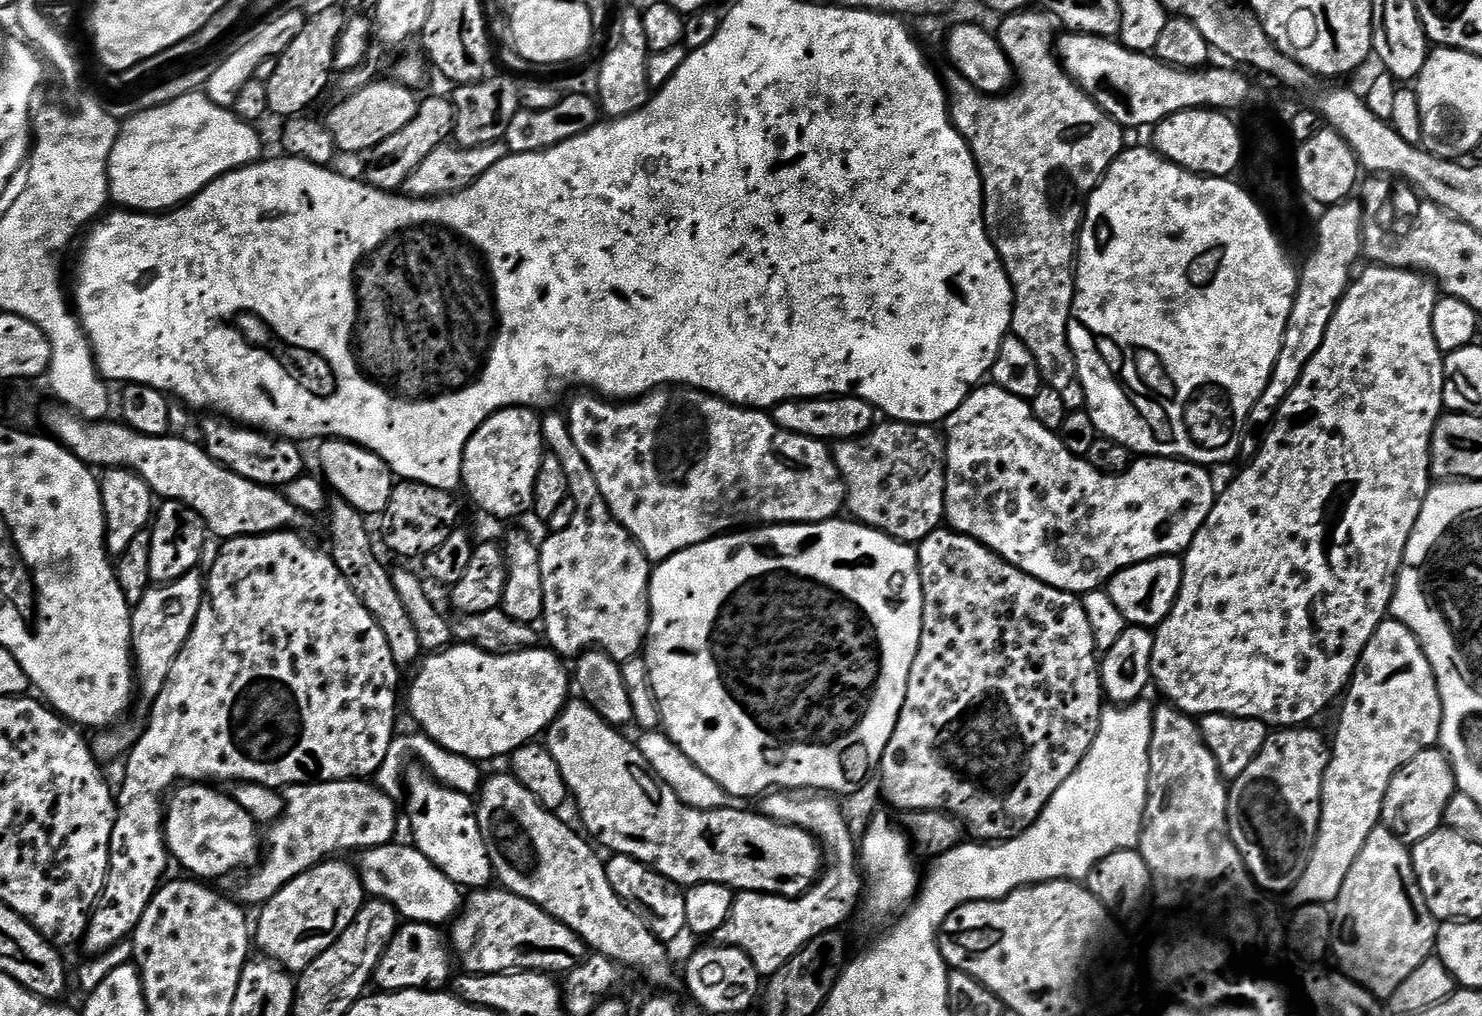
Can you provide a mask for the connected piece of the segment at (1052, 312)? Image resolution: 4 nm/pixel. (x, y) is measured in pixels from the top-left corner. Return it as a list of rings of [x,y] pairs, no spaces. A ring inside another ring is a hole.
[[[1027,10],[1025,12],[1015,12],[1013,16],[1005,16],[999,23],[1000,29],[995,29],[994,35],[997,42],[1004,47],[1006,58],[1010,58],[1012,70],[1018,83],[1011,90],[1001,95],[987,96],[984,92],[977,90],[970,82],[966,82],[966,78],[959,76],[956,71],[948,70],[948,73],[943,73],[942,76],[948,93],[948,112],[952,116],[952,125],[958,130],[958,134],[962,134],[962,138],[967,142],[970,146],[970,150],[974,154],[974,162],[978,166],[978,174],[982,178],[984,225],[988,231],[988,236],[992,239],[992,244],[996,247],[996,252],[1000,255],[1000,261],[1004,263],[1004,269],[1012,283],[1011,335],[1020,339],[1022,346],[1026,346],[1026,350],[1030,350],[1030,354],[1034,354],[1034,362],[1038,362],[1038,370],[1042,374],[1045,385],[1054,390],[1058,390],[1058,395],[1061,396],[1062,402],[1066,402],[1066,406],[1070,410],[1080,410],[1085,407],[1084,391],[1082,390],[1082,382],[1078,374],[1076,359],[1074,358],[1072,347],[1068,341],[1068,323],[1070,322],[1072,303],[1074,302],[1074,294],[1076,293],[1076,273],[1074,269],[1080,238],[1080,226],[1084,223],[1084,206],[1088,203],[1088,195],[1100,184],[1101,178],[1108,173],[1108,168],[1118,159],[1120,153],[1123,152],[1126,147],[1126,141],[1124,141],[1126,132],[1125,129],[1120,127],[1118,121],[1114,118],[1110,118],[1102,111],[1101,108],[1069,78],[1068,71],[1061,66],[1060,58],[1056,55],[1054,47],[1054,35],[1052,36],[1052,24],[1054,25],[1053,17],[1049,16],[1048,13],[1043,10]]]

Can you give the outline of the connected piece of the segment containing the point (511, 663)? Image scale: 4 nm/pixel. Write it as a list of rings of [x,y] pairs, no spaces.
[[[456,642],[419,661],[416,677],[408,688],[408,712],[416,719],[420,727],[417,729],[447,752],[477,762],[496,760],[499,756],[508,758],[523,744],[533,743],[539,732],[540,735],[547,733],[564,705],[569,703],[570,672],[564,669],[564,664],[561,657],[544,646],[521,648],[519,652],[487,652]]]

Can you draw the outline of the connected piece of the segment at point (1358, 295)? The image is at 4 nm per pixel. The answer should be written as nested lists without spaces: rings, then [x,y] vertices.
[[[1373,263],[1372,268],[1368,268],[1364,273],[1357,275],[1349,283],[1348,290],[1340,300],[1340,305],[1334,310],[1334,318],[1330,318],[1330,326],[1326,330],[1326,338],[1322,338],[1322,346],[1318,346],[1318,354],[1306,362],[1302,370],[1301,377],[1297,384],[1289,391],[1289,396],[1282,402],[1263,437],[1259,452],[1247,461],[1248,464],[1228,485],[1223,485],[1222,491],[1216,497],[1216,505],[1210,510],[1206,522],[1194,534],[1194,542],[1190,542],[1187,552],[1183,553],[1184,573],[1182,574],[1182,586],[1178,590],[1178,598],[1170,610],[1166,619],[1154,629],[1152,641],[1154,650],[1150,658],[1150,670],[1152,671],[1151,683],[1154,688],[1161,692],[1163,699],[1169,704],[1173,704],[1177,710],[1184,712],[1193,718],[1203,718],[1222,714],[1223,716],[1237,716],[1238,718],[1254,718],[1260,720],[1273,729],[1295,728],[1307,725],[1312,719],[1335,698],[1347,689],[1352,676],[1356,673],[1356,668],[1360,664],[1360,655],[1366,650],[1370,638],[1378,630],[1378,626],[1389,615],[1392,606],[1392,596],[1396,593],[1396,579],[1400,577],[1400,567],[1404,561],[1404,551],[1410,542],[1410,534],[1418,522],[1418,514],[1422,510],[1422,502],[1426,502],[1426,494],[1434,483],[1432,474],[1432,463],[1430,462],[1430,446],[1432,445],[1432,435],[1439,422],[1444,407],[1444,357],[1445,353],[1440,351],[1438,342],[1434,342],[1434,306],[1438,299],[1438,288],[1435,283],[1425,273],[1413,272],[1410,268],[1390,268],[1383,264]]]

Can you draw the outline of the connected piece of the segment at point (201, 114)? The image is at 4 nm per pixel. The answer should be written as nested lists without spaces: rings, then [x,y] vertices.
[[[197,90],[190,94],[182,94],[182,98],[174,98],[174,102],[166,102],[162,106],[154,106],[153,109],[145,112],[136,112],[120,124],[120,132],[116,136],[114,148],[110,150],[108,159],[108,194],[113,205],[130,212],[166,212],[173,208],[179,208],[184,201],[191,196],[196,196],[210,182],[214,182],[222,174],[233,172],[239,168],[244,168],[248,164],[254,164],[265,155],[264,144],[260,141],[260,136],[256,133],[255,123],[238,118],[231,108],[219,108],[210,97],[207,91]]]

